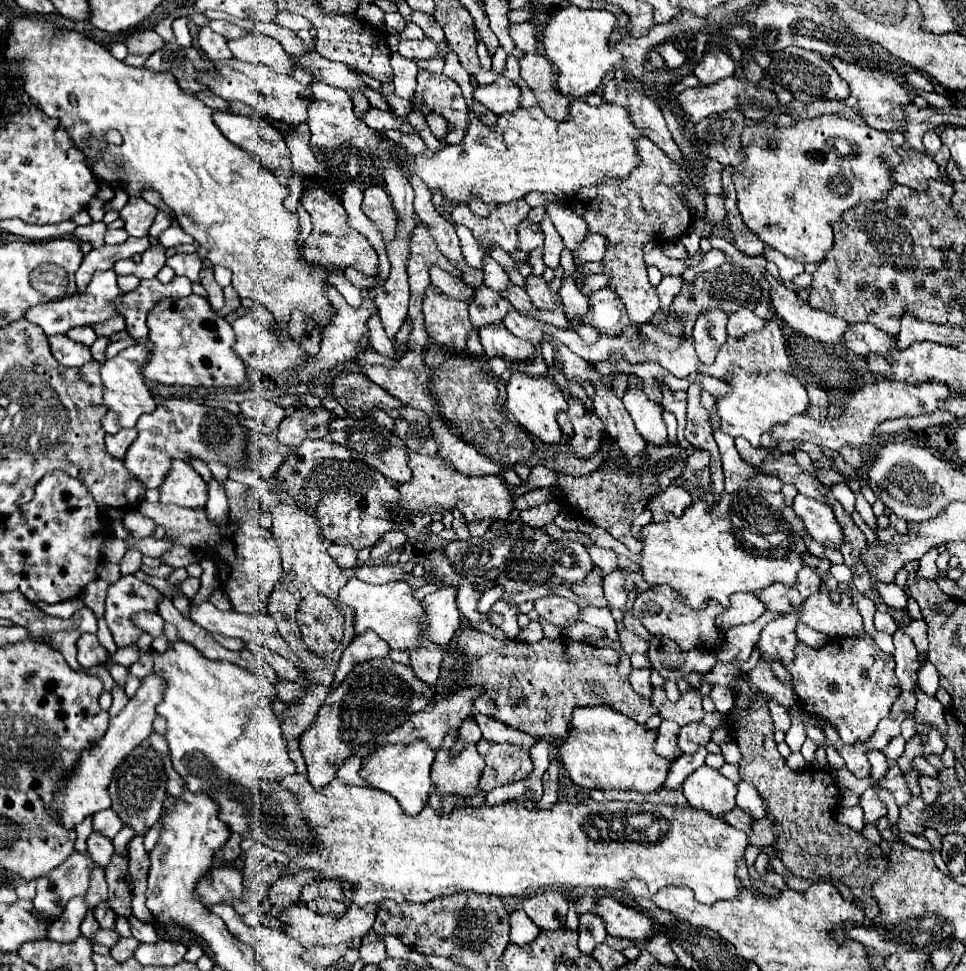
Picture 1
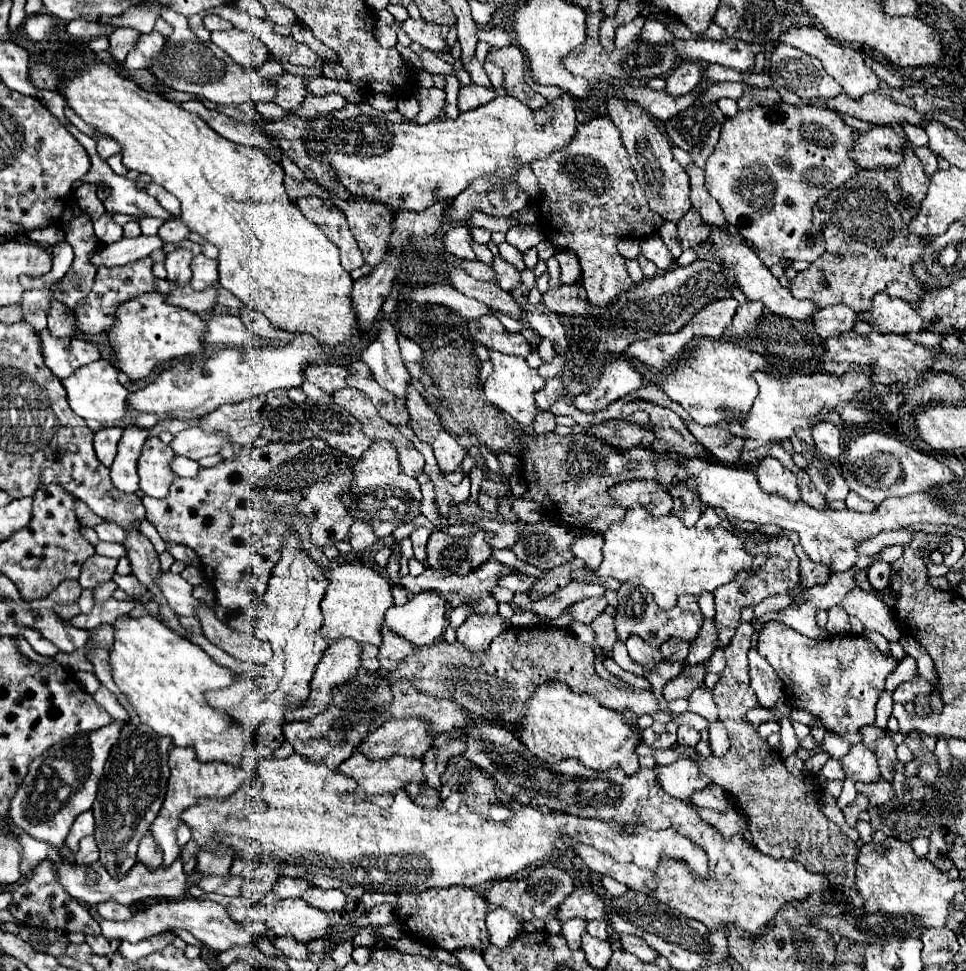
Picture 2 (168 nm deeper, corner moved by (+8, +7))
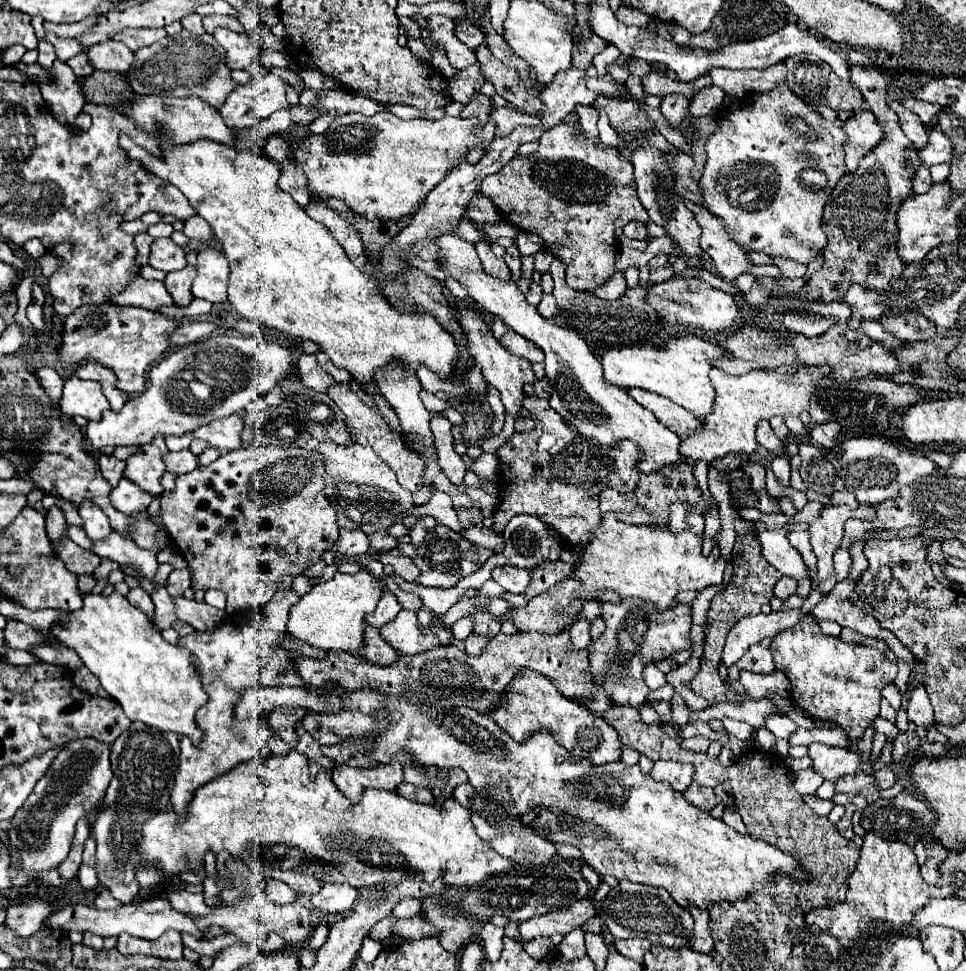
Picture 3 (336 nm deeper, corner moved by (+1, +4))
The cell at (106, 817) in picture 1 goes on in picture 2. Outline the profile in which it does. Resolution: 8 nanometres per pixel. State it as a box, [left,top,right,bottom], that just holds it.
[65,811,95,855]

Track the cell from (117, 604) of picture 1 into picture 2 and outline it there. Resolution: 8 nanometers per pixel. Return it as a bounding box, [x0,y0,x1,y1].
[113,575,147,597]

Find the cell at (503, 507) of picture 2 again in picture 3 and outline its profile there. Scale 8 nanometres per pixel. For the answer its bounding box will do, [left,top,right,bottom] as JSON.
[494,396,642,544]

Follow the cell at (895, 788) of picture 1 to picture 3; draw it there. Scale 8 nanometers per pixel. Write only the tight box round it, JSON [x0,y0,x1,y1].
[808,742,862,780]

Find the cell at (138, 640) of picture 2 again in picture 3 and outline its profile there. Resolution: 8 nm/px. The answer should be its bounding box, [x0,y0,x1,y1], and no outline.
[56,592,206,746]

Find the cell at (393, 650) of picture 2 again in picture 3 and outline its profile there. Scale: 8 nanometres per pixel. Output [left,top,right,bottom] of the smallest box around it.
[358,626,400,666]

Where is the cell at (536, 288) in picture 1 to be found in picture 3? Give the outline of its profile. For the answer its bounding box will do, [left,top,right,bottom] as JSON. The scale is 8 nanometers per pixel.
[476,242,512,280]

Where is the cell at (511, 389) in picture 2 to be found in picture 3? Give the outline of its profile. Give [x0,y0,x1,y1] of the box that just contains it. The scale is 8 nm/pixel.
[456,308,538,420]

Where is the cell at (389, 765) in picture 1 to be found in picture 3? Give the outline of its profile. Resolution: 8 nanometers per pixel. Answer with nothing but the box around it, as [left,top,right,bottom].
[332,764,404,802]

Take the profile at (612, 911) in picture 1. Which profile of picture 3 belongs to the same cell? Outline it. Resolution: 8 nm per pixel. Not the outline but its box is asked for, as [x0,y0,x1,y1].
[518,898,596,940]

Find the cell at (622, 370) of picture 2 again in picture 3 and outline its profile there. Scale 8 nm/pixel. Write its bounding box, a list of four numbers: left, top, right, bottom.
[602,334,726,418]

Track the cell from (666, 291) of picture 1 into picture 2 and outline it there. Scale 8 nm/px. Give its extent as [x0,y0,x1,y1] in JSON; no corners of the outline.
[639,233,673,271]

